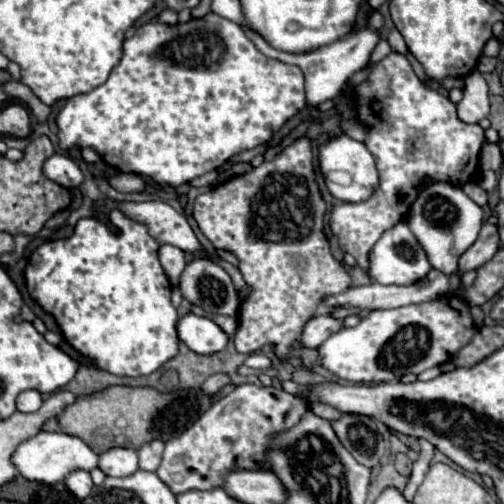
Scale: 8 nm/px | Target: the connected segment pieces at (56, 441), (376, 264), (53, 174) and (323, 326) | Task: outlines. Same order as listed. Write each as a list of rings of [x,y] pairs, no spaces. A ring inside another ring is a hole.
[[[38,432],[36,436],[24,440],[12,454],[12,464],[16,468],[16,472],[26,478],[26,480],[34,480],[34,482],[44,482],[44,484],[54,484],[54,482],[62,482],[66,478],[66,474],[70,474],[70,470],[90,470],[92,482],[98,484],[102,482],[106,476],[102,474],[102,470],[98,470],[98,456],[90,450],[90,446],[86,446],[80,438],[76,436],[68,436],[68,434],[54,434],[54,432]]]
[[[402,220],[398,226],[382,234],[382,238],[374,244],[374,250],[370,252],[370,278],[380,284],[396,284],[396,286],[408,286],[416,284],[430,272],[430,262],[426,262],[426,252],[418,246],[418,240],[410,234],[410,228],[406,226],[406,220]]]
[[[52,154],[46,158],[42,172],[48,180],[64,186],[64,188],[78,188],[82,184],[82,172],[80,168],[72,162],[72,158],[64,154]]]
[[[328,314],[310,318],[302,330],[300,344],[304,348],[318,348],[330,334],[334,334],[334,330],[340,330],[340,328],[342,328],[342,320],[336,320]]]

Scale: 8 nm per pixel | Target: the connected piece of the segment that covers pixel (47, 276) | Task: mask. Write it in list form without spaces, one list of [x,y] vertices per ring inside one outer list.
[[[118,210],[110,212],[110,224],[114,228],[118,228],[118,234],[112,234],[112,230],[106,224],[98,222],[96,218],[82,218],[76,224],[76,230],[74,230],[74,234],[70,238],[66,238],[66,240],[54,240],[54,242],[46,242],[46,244],[38,246],[32,252],[32,256],[28,260],[28,266],[26,266],[26,286],[28,286],[30,296],[46,312],[50,312],[56,318],[64,338],[80,354],[92,358],[98,364],[98,368],[102,368],[102,370],[106,370],[110,374],[116,374],[116,376],[146,376],[146,374],[152,374],[154,370],[158,370],[164,362],[168,362],[170,358],[174,358],[178,354],[178,342],[180,342],[178,330],[176,330],[176,326],[178,326],[178,312],[176,312],[176,308],[170,302],[170,290],[172,290],[170,288],[170,280],[166,278],[166,274],[164,274],[162,266],[160,266],[160,260],[158,260],[158,248],[160,246],[150,238],[150,234],[146,234],[146,226],[142,226],[138,222],[130,222],[130,218],[122,218],[122,214],[118,214]]]

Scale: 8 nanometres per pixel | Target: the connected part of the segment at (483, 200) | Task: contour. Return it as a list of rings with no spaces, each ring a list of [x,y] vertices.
[[[468,182],[468,184],[465,184],[462,189],[480,207],[486,206],[488,204],[488,194],[480,187],[478,183]]]

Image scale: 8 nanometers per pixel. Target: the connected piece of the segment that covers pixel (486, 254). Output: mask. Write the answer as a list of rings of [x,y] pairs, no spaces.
[[[484,224],[474,246],[470,246],[466,254],[462,254],[462,262],[460,262],[462,274],[486,264],[498,252],[498,244],[500,244],[500,236],[496,224]]]

